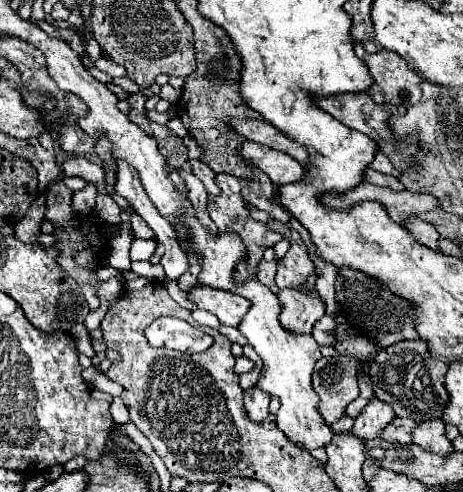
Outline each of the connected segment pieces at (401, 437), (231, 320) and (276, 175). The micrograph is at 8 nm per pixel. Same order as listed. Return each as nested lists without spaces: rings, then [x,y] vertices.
[[[393,418],[389,422],[389,426],[383,428],[381,438],[387,442],[395,442],[395,444],[407,444],[407,442],[411,442],[411,428],[415,424],[417,422],[411,418]]]
[[[193,286],[189,292],[185,292],[185,296],[197,308],[203,308],[215,314],[225,326],[237,326],[245,316],[247,308],[251,306],[247,304],[247,300],[241,300],[241,296],[207,288],[207,286]]]
[[[243,142],[241,156],[245,160],[251,160],[253,166],[261,168],[271,178],[271,182],[279,186],[301,180],[307,174],[307,170],[285,152],[271,150],[269,146],[263,146],[257,142]]]

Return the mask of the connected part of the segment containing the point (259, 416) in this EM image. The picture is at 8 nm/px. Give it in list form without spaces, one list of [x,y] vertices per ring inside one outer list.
[[[253,386],[249,390],[243,390],[243,400],[245,400],[245,410],[251,420],[261,422],[269,416],[269,410],[267,410],[269,402],[271,402],[269,394],[265,394]]]

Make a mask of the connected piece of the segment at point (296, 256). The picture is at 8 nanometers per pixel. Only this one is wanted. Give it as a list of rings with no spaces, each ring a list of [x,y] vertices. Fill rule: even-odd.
[[[291,230],[291,248],[281,260],[277,260],[275,284],[279,288],[289,288],[289,286],[301,288],[305,284],[305,276],[313,272],[315,272],[315,266],[305,250],[303,240],[295,230]]]

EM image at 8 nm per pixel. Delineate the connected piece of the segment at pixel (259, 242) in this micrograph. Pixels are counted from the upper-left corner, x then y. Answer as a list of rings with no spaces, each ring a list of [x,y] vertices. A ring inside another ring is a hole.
[[[217,174],[215,176],[215,184],[221,188],[221,194],[219,196],[209,196],[207,200],[207,210],[209,210],[209,216],[211,220],[217,224],[217,228],[231,228],[235,232],[239,232],[243,244],[247,246],[247,264],[239,264],[239,280],[247,280],[247,276],[255,276],[255,268],[259,264],[259,260],[263,258],[263,252],[265,248],[273,246],[275,242],[279,242],[283,236],[279,232],[275,232],[269,224],[265,222],[259,222],[251,216],[249,208],[247,208],[247,200],[243,198],[243,188],[249,188],[253,180],[247,180],[247,178],[237,178],[233,174]]]

